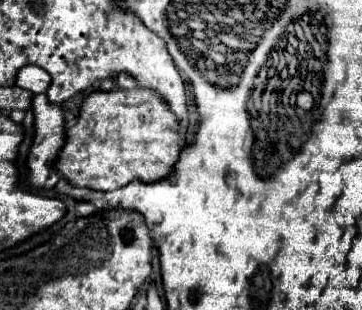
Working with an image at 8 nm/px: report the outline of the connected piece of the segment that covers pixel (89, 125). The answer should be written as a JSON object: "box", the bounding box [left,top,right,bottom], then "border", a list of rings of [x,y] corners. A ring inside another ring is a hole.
{"box":[57,89,185,191],"border":[[[111,89],[91,93],[83,105],[77,125],[67,131],[67,143],[59,153],[57,171],[77,187],[87,187],[95,191],[113,191],[139,179],[143,183],[155,183],[165,179],[175,167],[179,153],[185,145],[175,145],[175,135],[179,131],[179,119],[169,109],[159,93],[153,89]]]}

